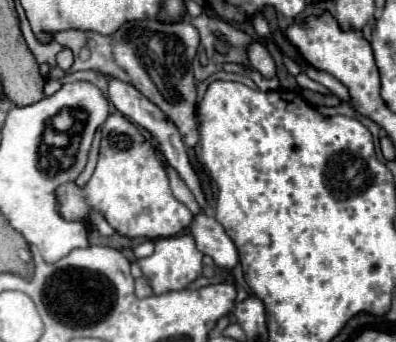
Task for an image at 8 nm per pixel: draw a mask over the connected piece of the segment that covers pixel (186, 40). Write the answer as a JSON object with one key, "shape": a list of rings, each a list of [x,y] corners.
{"shape":[[[135,20],[127,22],[115,34],[101,36],[91,30],[63,30],[51,34],[55,42],[73,50],[75,64],[71,70],[97,70],[109,78],[133,84],[143,96],[157,104],[181,132],[183,144],[193,148],[199,140],[195,124],[195,80],[191,62],[199,48],[199,32],[193,24]]]}

